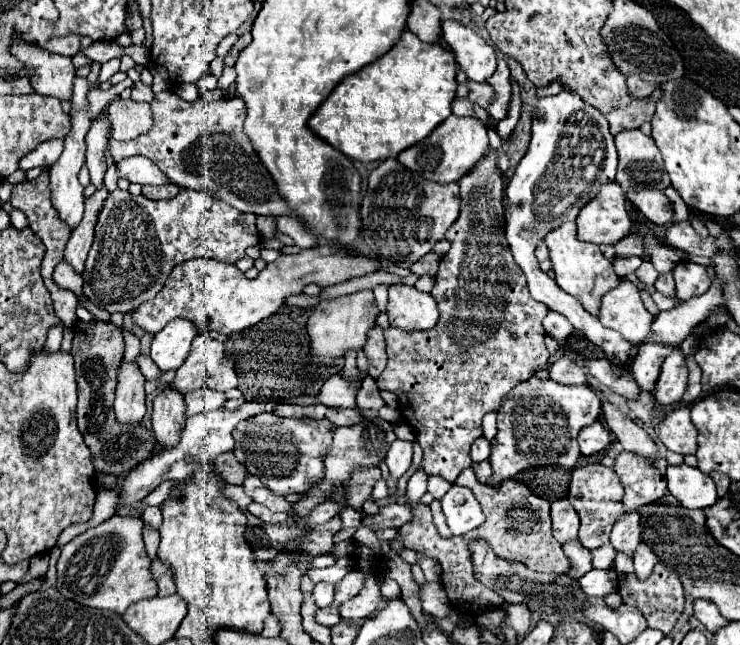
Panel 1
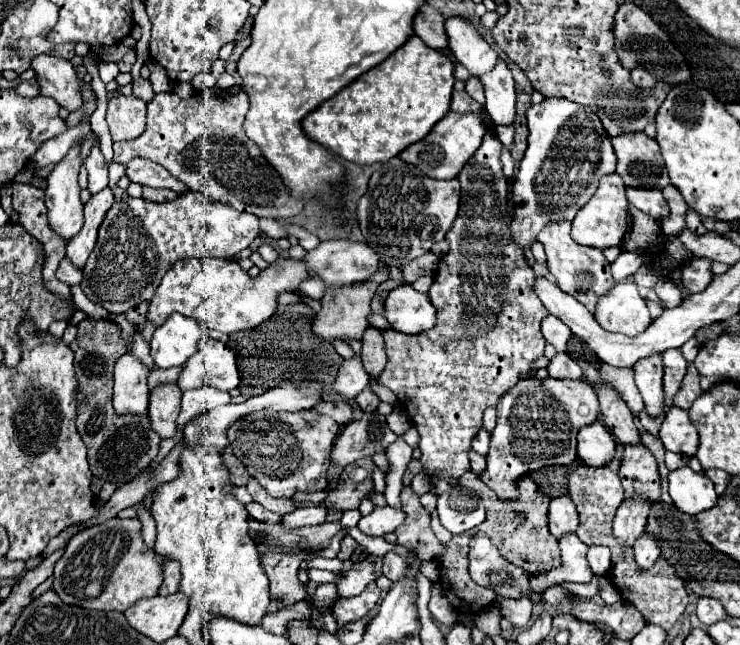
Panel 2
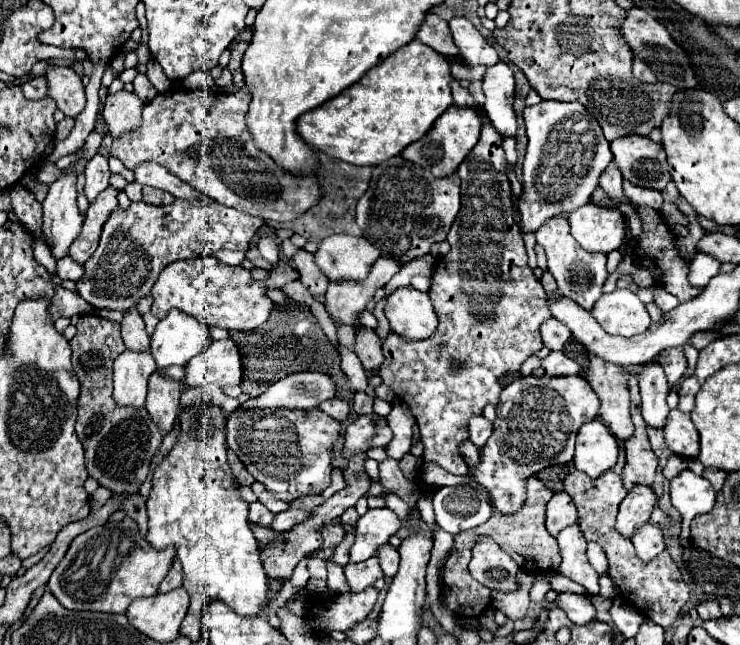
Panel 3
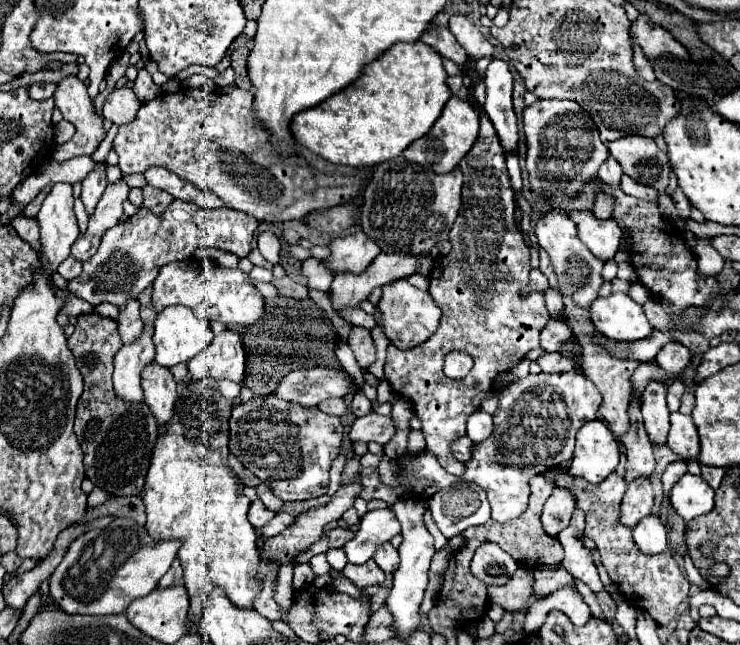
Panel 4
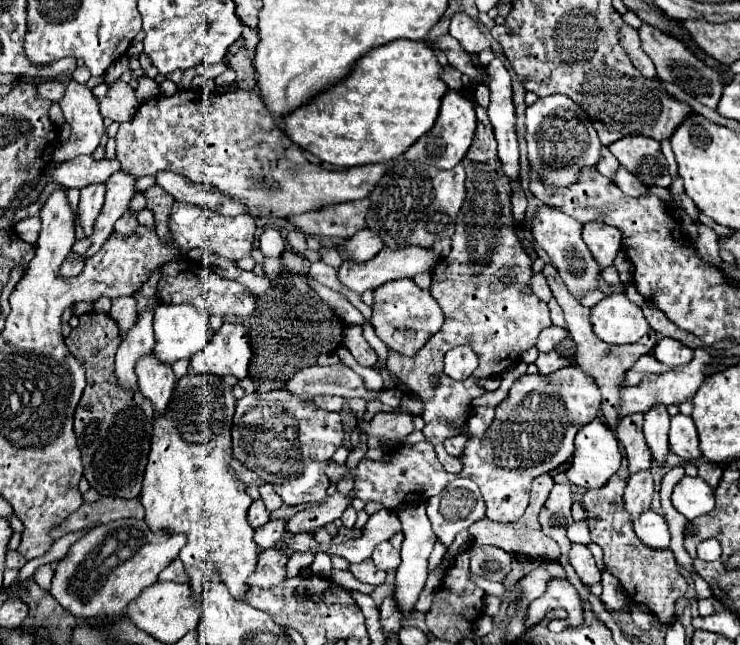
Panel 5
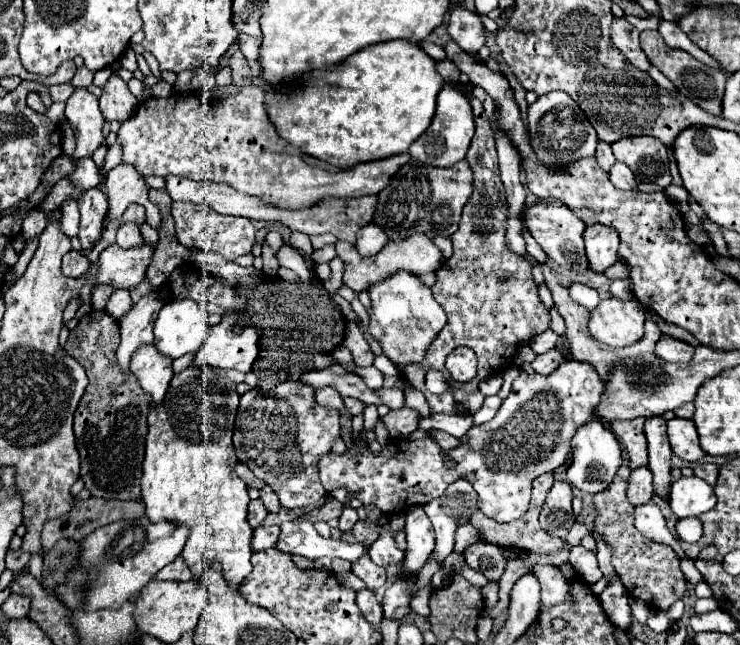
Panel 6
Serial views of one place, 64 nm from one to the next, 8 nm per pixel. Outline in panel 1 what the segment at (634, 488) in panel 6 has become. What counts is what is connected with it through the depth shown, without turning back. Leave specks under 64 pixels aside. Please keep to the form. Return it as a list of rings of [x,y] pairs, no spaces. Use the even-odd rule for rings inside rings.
[[[626,510],[620,520],[614,524],[610,534],[610,544],[616,552],[624,552],[628,556],[634,554],[634,550],[640,544],[640,516],[636,510]]]

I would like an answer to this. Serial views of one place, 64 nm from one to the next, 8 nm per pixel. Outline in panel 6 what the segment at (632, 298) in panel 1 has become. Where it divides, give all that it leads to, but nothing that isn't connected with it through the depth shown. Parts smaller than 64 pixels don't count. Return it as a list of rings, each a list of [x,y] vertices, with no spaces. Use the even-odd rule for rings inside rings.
[[[608,298],[590,312],[588,328],[608,346],[630,346],[644,334],[644,310],[634,300]]]

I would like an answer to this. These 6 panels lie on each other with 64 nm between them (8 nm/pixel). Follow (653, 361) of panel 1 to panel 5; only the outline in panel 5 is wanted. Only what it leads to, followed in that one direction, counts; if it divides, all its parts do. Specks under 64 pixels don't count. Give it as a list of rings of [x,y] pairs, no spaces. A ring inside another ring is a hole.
[[[652,406],[644,414],[644,436],[652,450],[654,460],[664,462],[668,450],[668,426],[670,426],[670,414],[666,412],[666,406]]]

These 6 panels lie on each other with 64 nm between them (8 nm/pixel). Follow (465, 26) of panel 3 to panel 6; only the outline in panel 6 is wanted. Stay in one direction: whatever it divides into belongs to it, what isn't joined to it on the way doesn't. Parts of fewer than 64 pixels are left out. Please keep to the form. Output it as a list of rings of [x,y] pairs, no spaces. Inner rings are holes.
[[[454,8],[450,14],[448,34],[456,40],[456,44],[470,54],[476,54],[484,44],[484,24],[478,14],[468,12],[466,8]]]

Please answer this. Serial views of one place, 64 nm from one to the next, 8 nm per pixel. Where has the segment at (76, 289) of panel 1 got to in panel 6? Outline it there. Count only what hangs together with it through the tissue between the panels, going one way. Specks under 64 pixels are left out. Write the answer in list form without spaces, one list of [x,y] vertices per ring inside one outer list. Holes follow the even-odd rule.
[[[68,252],[64,258],[62,258],[62,274],[64,276],[70,276],[70,278],[78,278],[82,276],[86,270],[88,270],[88,258],[82,254],[82,252]]]

